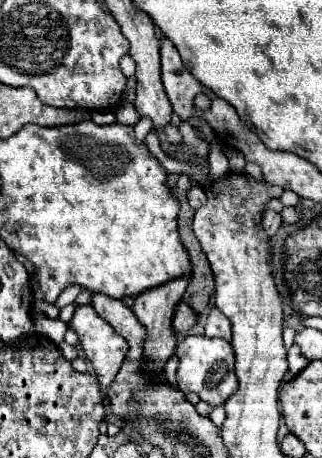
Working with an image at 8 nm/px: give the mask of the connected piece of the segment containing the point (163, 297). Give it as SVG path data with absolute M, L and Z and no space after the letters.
M179 276L179 278L173 278L173 280L165 282L165 284L159 284L159 286L149 288L149 290L145 290L145 292L141 292L141 294L135 296L135 304L133 304L131 310L135 312L135 316L139 318L139 322L147 328L145 352L147 352L147 370L151 374L159 374L161 376L167 360L175 352L173 350L177 346L175 332L171 328L167 328L167 322L171 320L171 310L175 308L175 304L183 298L187 284L189 284L189 278L187 276Z

